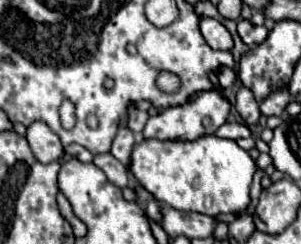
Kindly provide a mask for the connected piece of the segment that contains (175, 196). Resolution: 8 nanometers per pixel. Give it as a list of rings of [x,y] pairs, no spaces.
[[[202,136],[194,142],[142,140],[130,156],[130,174],[160,204],[206,216],[238,214],[250,204],[250,184],[256,172],[254,160],[234,140]]]

